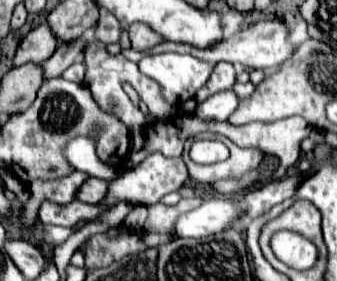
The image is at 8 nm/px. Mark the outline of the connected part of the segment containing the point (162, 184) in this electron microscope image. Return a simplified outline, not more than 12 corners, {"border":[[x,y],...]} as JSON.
{"border":[[152,153],[110,181],[104,205],[156,205],[188,181],[182,159]]}

